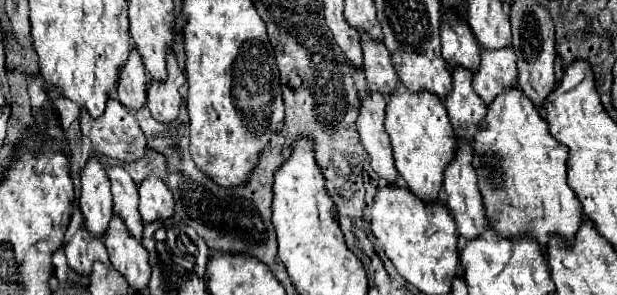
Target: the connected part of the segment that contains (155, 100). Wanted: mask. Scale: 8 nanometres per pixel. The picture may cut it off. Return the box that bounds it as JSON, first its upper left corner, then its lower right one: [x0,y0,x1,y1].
[147,50,185,122]

